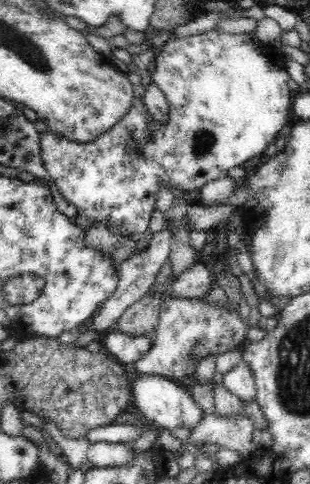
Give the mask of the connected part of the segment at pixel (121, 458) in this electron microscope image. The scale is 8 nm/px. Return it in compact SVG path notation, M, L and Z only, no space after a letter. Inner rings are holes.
M91 443L86 460L92 467L120 467L132 465L135 456L122 443Z

